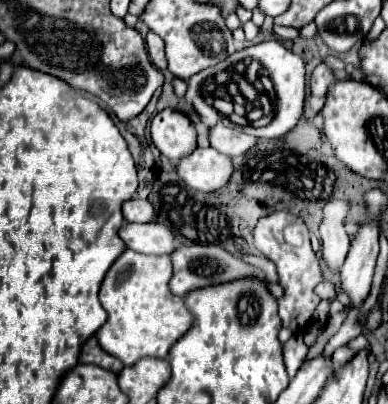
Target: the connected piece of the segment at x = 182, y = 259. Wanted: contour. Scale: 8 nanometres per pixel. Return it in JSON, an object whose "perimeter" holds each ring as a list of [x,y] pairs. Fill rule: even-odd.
{"perimeter":[[[189,245],[189,247],[181,247],[181,249],[177,249],[171,255],[171,259],[173,259],[175,275],[173,275],[171,283],[169,283],[169,287],[179,297],[185,297],[189,291],[195,291],[195,289],[221,285],[221,283],[229,283],[229,281],[237,281],[237,279],[249,279],[249,277],[265,283],[267,289],[273,295],[277,295],[277,285],[271,283],[261,269],[245,263],[243,259],[235,259],[229,251],[225,251],[225,249],[217,247],[217,245]]]}

